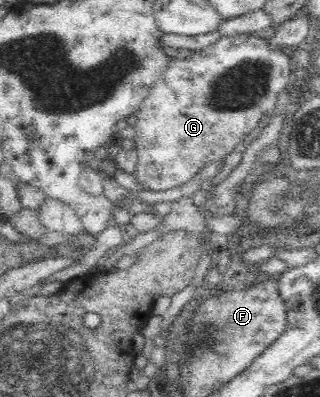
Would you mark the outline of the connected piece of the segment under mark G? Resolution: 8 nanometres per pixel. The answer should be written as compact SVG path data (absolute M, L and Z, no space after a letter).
M238 34L232 37L220 37L216 43L209 45L201 50L193 51L190 58L181 59L180 57L169 60L168 67L165 69L162 77L152 84L149 93L142 100L140 109L135 113L136 122L132 125L135 129L135 136L133 137L134 149L137 151L137 165L133 172L133 177L136 178L138 184L142 188L151 191L166 191L166 189L173 189L192 180L200 169L213 162L224 161L227 155L231 154L236 145L243 141L243 139L252 133L257 127L262 118L268 114L272 114L276 107L278 95L284 92L286 86L294 81L292 64L293 57L287 50L271 49L269 41L265 37L252 34Z

